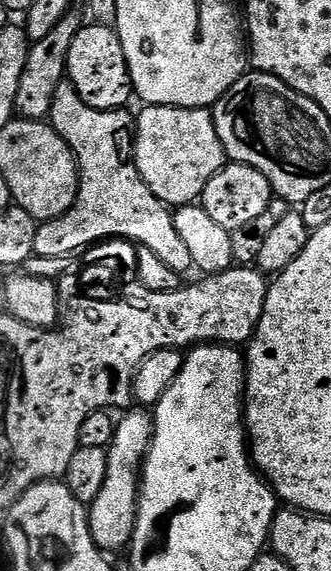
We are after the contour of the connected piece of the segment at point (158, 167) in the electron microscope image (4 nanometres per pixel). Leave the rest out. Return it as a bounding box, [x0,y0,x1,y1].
[134,105,227,207]

